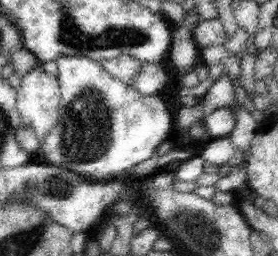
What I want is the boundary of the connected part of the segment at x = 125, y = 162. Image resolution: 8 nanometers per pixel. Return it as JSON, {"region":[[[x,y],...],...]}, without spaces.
{"region":[[[61,55],[54,61],[59,70],[58,83],[61,91],[59,121],[42,140],[37,155],[49,165],[69,169],[93,182],[107,181],[123,175],[126,169],[150,159],[157,148],[172,133],[172,122],[177,99],[180,95],[200,96],[200,86],[187,88],[174,85],[170,90],[155,95],[141,95],[132,86],[122,83],[105,71],[101,62],[84,58],[83,55]]]}

